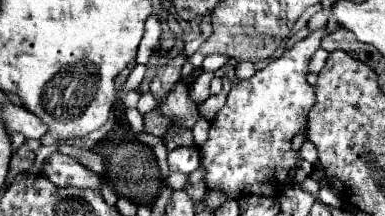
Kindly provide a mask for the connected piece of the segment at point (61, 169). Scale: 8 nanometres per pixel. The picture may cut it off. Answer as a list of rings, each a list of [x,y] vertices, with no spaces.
[[[55,152],[43,168],[43,174],[51,178],[55,186],[75,186],[75,188],[91,188],[91,190],[101,190],[103,178],[83,164],[75,162],[73,158]]]

